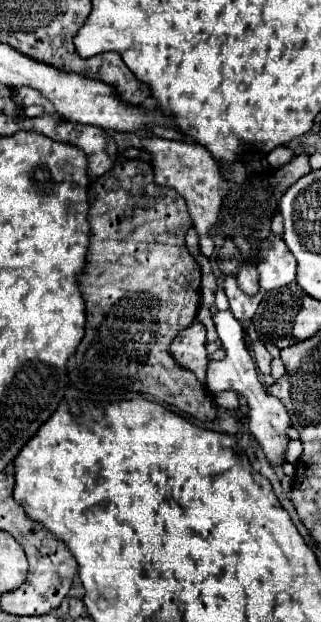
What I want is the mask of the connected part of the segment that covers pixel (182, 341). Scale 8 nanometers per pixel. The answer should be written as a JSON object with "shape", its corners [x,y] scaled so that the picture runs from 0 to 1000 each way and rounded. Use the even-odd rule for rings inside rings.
{"shape":[[[607,514],[533,553],[533,569],[545,572],[545,579],[564,588],[601,595],[626,614],[639,614],[639,595],[651,585],[645,563],[639,563],[639,553],[645,553],[639,540],[645,540],[639,524],[620,514]]]}

